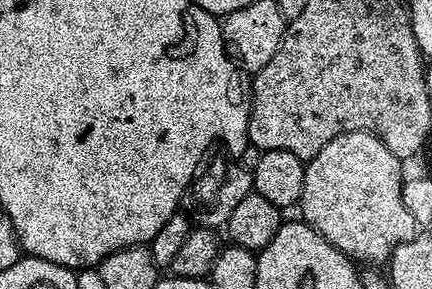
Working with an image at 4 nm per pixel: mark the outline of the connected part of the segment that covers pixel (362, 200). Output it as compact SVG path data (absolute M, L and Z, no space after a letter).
M370 130L338 134L306 163L304 188L297 203L298 209L303 209L302 221L308 222L317 233L325 236L325 240L329 240L329 244L333 244L333 248L356 263L386 263L394 250L414 238L416 232L413 216L403 202L403 166L401 159L389 152L383 141Z

